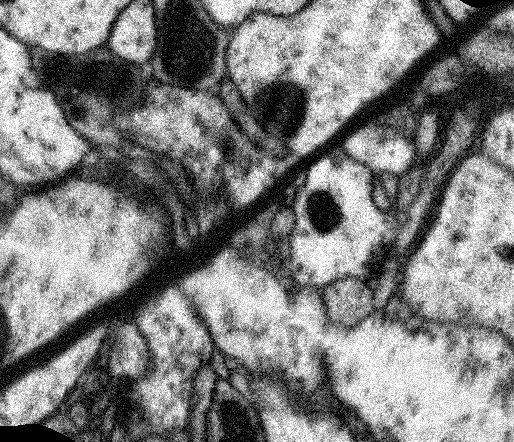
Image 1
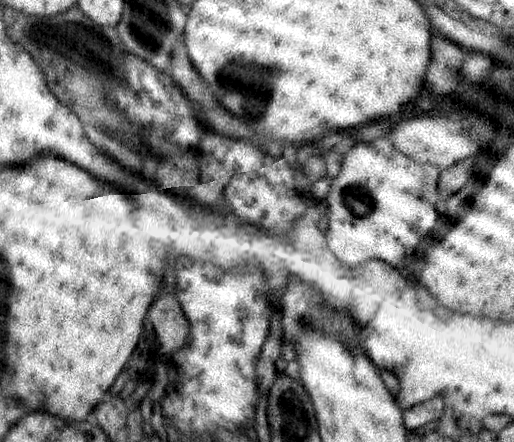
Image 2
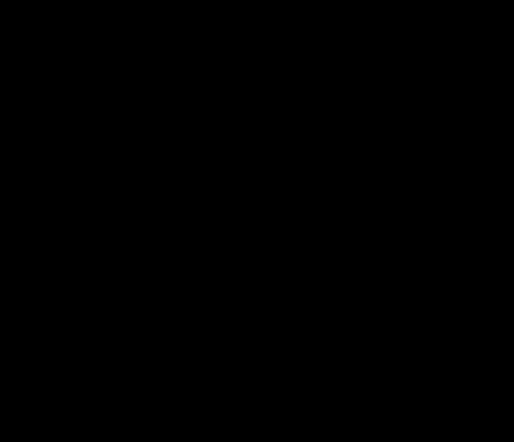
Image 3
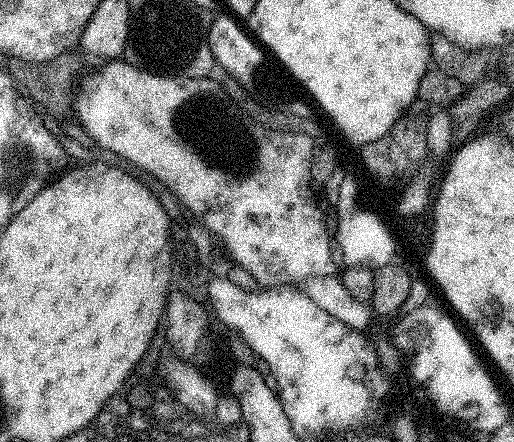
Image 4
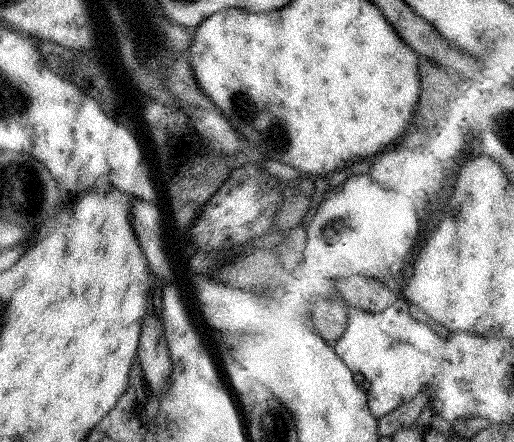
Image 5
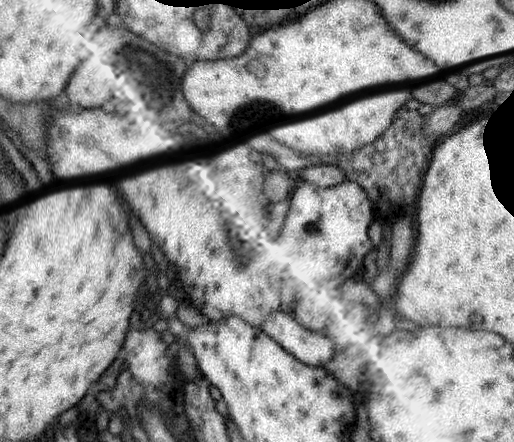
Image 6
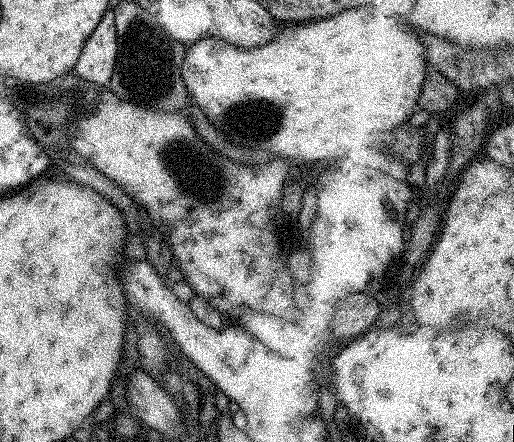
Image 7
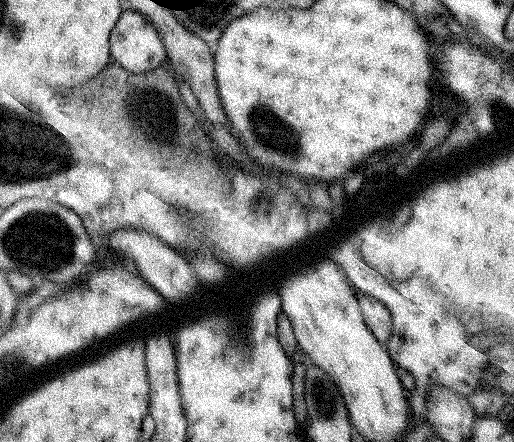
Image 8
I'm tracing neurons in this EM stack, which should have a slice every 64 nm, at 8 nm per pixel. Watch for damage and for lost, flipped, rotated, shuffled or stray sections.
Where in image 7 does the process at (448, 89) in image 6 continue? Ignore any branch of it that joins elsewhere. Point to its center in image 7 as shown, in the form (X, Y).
(438, 93)

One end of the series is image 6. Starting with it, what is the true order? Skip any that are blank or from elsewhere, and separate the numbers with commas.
6, 4, 7, 1, 2, 5, 8

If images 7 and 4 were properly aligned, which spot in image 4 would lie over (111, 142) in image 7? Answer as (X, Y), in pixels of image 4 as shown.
(132, 122)

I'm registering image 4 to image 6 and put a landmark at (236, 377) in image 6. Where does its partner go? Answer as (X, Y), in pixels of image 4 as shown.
(286, 348)

